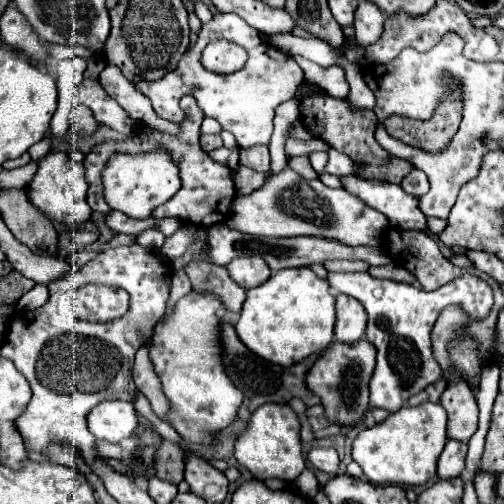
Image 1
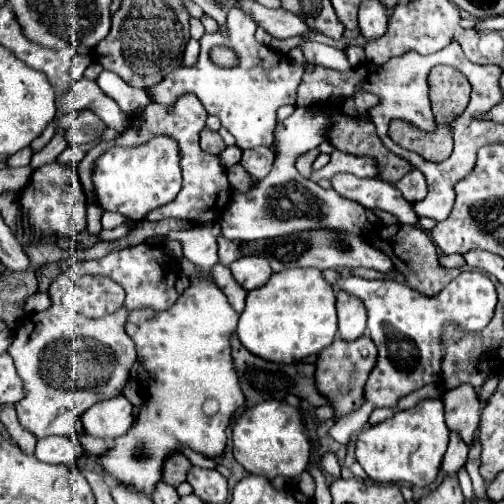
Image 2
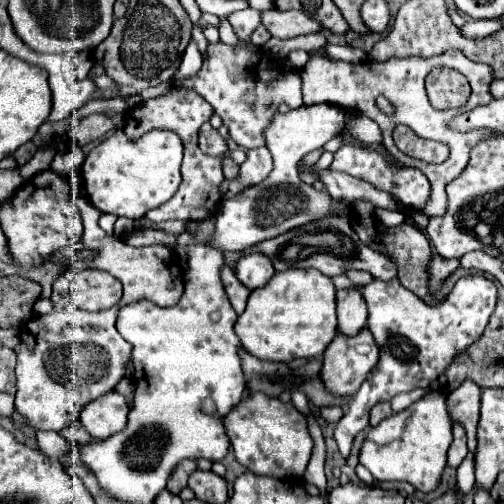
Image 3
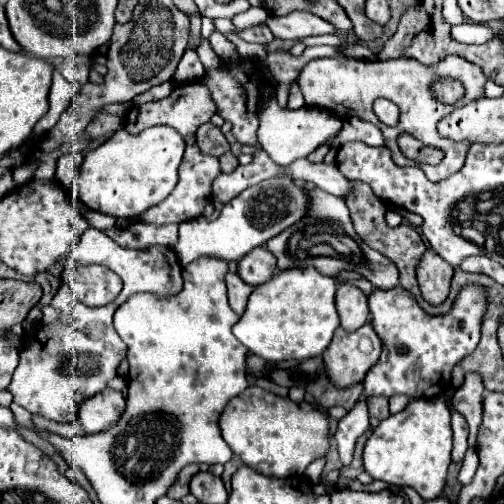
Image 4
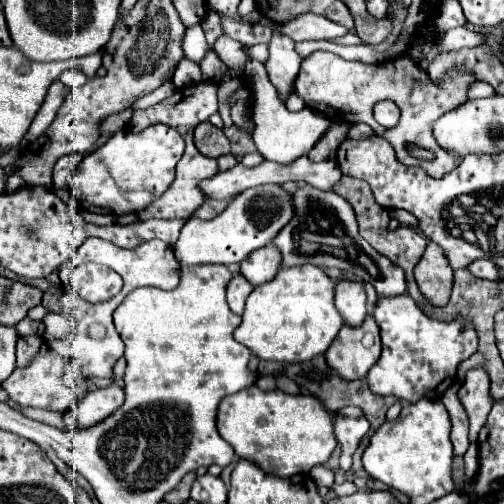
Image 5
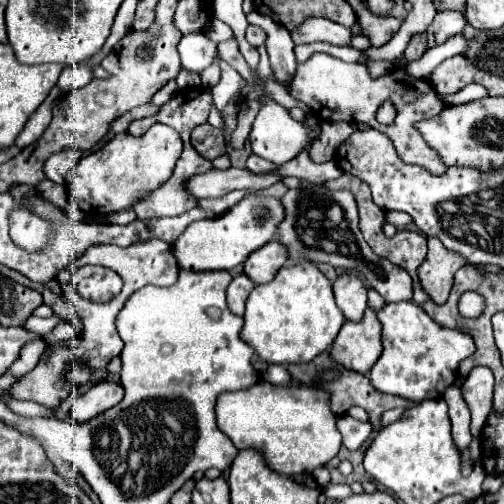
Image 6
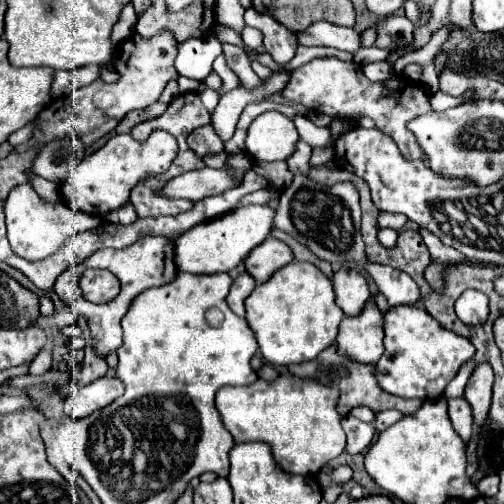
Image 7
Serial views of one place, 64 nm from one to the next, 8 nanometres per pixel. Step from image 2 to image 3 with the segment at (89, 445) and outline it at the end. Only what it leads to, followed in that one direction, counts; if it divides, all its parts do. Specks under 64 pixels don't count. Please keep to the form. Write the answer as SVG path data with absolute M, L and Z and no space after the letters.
M76 422L72 428L66 428L66 432L62 432L70 442L76 442L80 446L86 446L90 442L94 442L94 438L88 436L88 432L84 432L84 426L80 422Z

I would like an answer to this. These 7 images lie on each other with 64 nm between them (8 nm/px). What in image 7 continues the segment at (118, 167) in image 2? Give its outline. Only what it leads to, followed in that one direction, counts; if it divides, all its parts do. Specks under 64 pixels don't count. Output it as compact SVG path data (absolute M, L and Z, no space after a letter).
M154 130L148 140L138 142L130 134L112 136L98 152L86 156L62 182L62 194L68 204L92 216L106 216L130 200L130 192L146 178L162 176L178 154L176 138L166 130Z

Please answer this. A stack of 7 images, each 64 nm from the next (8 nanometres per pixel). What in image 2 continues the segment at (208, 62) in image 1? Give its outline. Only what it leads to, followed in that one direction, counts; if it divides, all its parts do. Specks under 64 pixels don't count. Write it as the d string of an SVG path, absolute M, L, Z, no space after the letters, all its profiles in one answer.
M214 46L210 54L211 60L222 67L234 67L238 60L235 53L230 49L222 46Z

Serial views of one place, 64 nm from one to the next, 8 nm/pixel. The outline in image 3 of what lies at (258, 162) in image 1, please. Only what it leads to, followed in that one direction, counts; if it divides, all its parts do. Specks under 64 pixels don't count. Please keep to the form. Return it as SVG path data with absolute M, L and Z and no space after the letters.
M266 146L248 150L246 162L240 166L240 174L236 180L224 182L224 198L238 194L240 190L260 184L272 172L272 156Z

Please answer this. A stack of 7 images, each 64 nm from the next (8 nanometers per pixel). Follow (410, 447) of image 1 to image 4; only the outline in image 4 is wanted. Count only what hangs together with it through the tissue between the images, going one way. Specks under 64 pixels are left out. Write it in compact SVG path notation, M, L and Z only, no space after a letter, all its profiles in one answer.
M444 396L418 398L398 414L382 420L374 428L364 446L364 468L374 480L384 480L394 486L410 486L424 500L436 498L446 484L446 470L450 464L452 428L450 410Z

